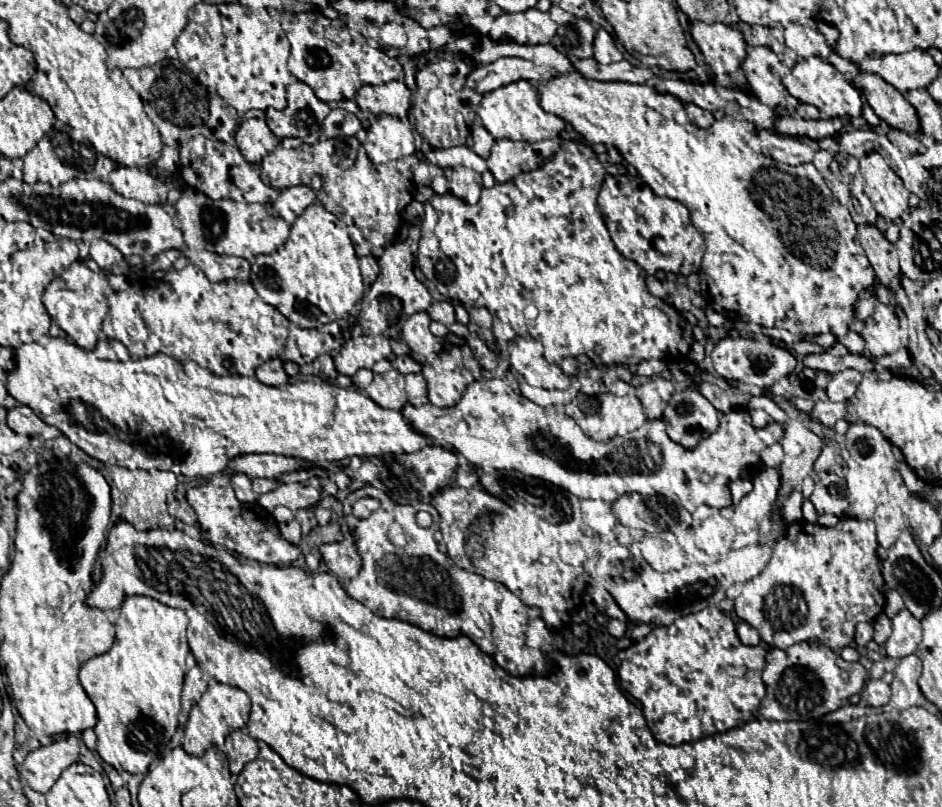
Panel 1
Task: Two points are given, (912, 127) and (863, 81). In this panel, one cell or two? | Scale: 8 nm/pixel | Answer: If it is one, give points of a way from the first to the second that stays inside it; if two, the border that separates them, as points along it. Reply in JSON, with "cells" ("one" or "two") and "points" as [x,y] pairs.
{"cells":"one","points":[[890,118],[879,90]]}

